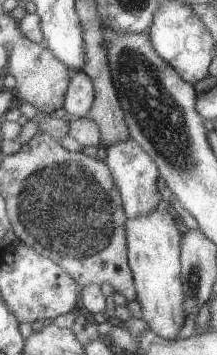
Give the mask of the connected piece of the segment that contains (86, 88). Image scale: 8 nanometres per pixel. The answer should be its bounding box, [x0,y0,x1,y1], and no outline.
[64,70,96,118]

